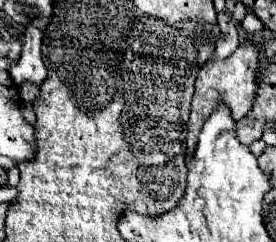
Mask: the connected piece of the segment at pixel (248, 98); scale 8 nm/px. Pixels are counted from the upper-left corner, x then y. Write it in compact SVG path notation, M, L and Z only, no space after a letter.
M252 41L242 43L230 57L226 57L224 61L220 59L210 59L198 73L196 79L196 93L192 97L192 111L190 111L190 121L188 121L188 155L194 153L196 141L198 141L198 133L204 125L204 121L208 119L208 115L214 111L218 101L228 103L228 107L232 109L232 117L238 121L240 117L244 117L254 101L254 91L256 91L256 73L258 73L258 45Z

